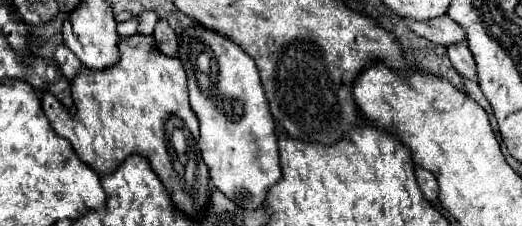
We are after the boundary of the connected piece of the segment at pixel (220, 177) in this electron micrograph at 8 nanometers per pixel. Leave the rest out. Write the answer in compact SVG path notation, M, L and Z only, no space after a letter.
M203 27L185 29L181 33L177 57L187 71L189 97L191 97L189 101L201 123L199 147L201 147L203 161L209 167L213 187L219 189L223 195L227 195L239 207L247 207L247 209L263 207L267 199L267 191L281 179L283 173L279 165L275 121L271 117L269 103L259 79L255 61L243 49L239 49L233 41Z

